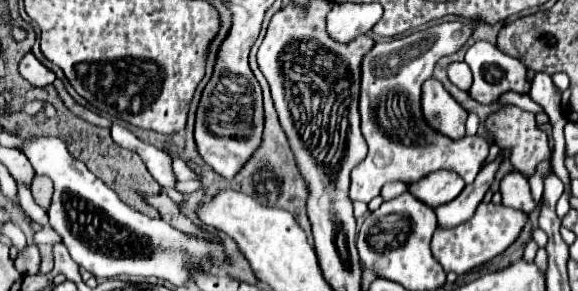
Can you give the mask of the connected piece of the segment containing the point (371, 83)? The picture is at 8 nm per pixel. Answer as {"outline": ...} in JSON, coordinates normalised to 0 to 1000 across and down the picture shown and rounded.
{"outline":[[[782,69],[782,76],[751,82],[734,103],[720,103],[692,137],[654,144],[644,165],[644,179],[630,192],[630,206],[626,206],[623,399],[626,399],[626,460],[637,495],[637,536],[606,598],[602,674],[609,694],[616,694],[616,687],[640,694],[647,674],[657,667],[657,653],[668,625],[696,619],[696,625],[709,632],[709,625],[730,619],[734,605],[740,605],[754,584],[782,584],[782,591],[796,598],[806,632],[820,625],[837,543],[844,536],[844,509],[848,509],[844,481],[830,474],[830,467],[803,467],[799,481],[789,488],[789,481],[779,481],[779,474],[758,460],[754,447],[747,447],[734,419],[730,385],[727,385],[727,296],[734,275],[740,275],[747,261],[747,234],[765,192],[785,186],[792,165],[799,165],[813,137],[824,82],[834,82],[834,76],[830,69]]]}

